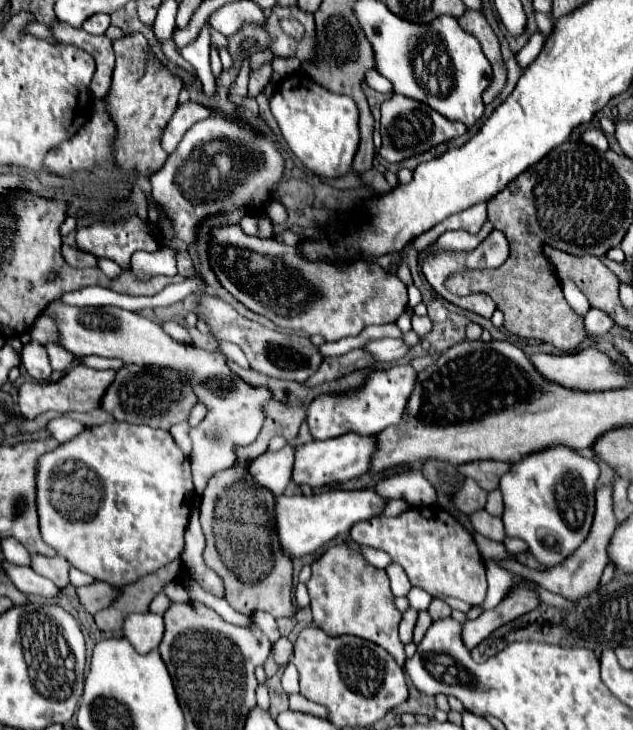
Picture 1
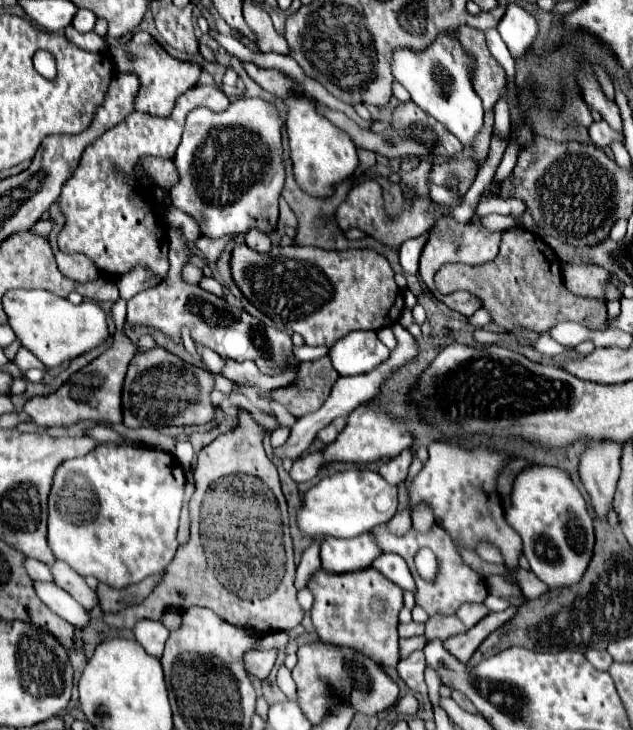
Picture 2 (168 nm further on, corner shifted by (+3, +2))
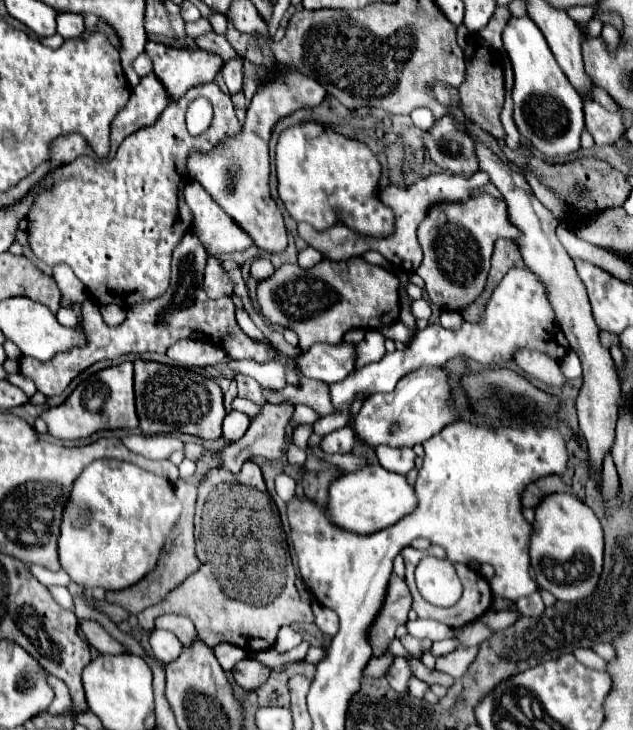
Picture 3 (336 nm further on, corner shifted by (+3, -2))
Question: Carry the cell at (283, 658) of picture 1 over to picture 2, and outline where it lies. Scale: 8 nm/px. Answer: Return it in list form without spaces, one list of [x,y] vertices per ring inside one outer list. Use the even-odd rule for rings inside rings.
[[[247,651],[243,655],[243,663],[249,675],[259,679],[267,679],[277,659],[277,651]]]

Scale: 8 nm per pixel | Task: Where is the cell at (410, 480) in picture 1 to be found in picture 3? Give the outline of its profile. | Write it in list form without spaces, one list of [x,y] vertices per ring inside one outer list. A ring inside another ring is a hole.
[[[377,447],[377,459],[379,463],[387,469],[387,471],[393,471],[393,473],[399,473],[399,475],[407,475],[407,471],[413,469],[413,461],[415,461],[415,453],[413,449],[409,447],[403,447],[403,449],[393,449],[393,447]]]

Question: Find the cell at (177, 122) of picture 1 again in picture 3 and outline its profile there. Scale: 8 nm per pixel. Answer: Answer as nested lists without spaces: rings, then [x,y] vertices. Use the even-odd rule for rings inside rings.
[[[203,83],[187,91],[179,101],[171,103],[153,125],[141,127],[131,133],[117,149],[115,157],[109,161],[95,161],[91,157],[77,157],[73,163],[59,167],[53,173],[49,189],[45,189],[35,205],[29,211],[29,243],[33,253],[45,261],[49,267],[63,261],[67,263],[75,275],[85,283],[89,295],[99,305],[115,303],[123,309],[131,309],[133,305],[155,299],[163,295],[171,281],[171,253],[179,239],[191,231],[191,211],[185,209],[185,221],[181,219],[181,199],[183,187],[191,181],[185,169],[187,153],[196,149],[209,151],[217,141],[221,141],[227,133],[239,133],[241,123],[235,117],[235,109],[231,97],[225,95],[215,83]],[[195,97],[205,97],[213,105],[213,121],[209,129],[200,137],[191,137],[185,129],[185,111],[187,105]],[[175,223],[185,225],[183,229],[173,229]]]

